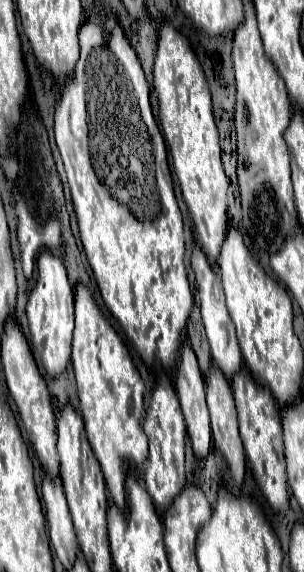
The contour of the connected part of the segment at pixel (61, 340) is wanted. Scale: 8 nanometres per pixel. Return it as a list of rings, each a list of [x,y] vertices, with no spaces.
[[[42,255],[38,261],[38,279],[26,305],[26,317],[32,335],[32,347],[40,353],[40,361],[50,377],[64,373],[70,361],[70,339],[74,331],[74,293],[66,277],[60,257]]]

